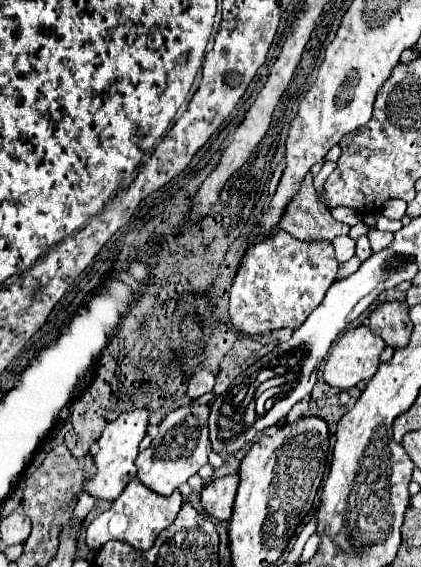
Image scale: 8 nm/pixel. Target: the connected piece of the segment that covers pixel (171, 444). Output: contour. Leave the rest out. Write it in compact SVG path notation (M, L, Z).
M181 406L167 414L167 418L159 424L159 432L153 438L151 446L143 450L137 460L137 480L143 482L149 490L169 496L183 482L187 482L197 470L207 464L209 454L209 406Z

